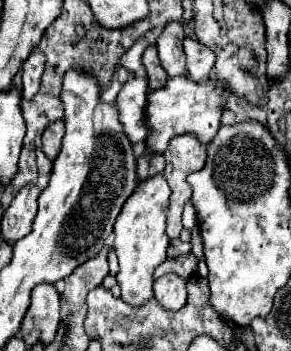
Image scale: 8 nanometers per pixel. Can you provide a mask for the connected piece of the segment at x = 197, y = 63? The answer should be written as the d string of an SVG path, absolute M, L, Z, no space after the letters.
M185 38L183 48L185 48L185 56L187 56L189 78L195 82L209 80L211 68L215 64L215 54L211 54L211 50L207 50L207 46L203 46L201 42L197 42L193 38Z

